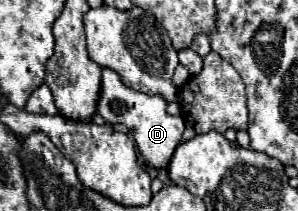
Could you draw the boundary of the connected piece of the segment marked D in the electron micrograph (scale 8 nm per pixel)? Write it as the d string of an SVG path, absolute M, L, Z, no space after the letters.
M110 68L102 70L102 86L100 86L98 102L96 102L96 112L108 124L124 124L124 126L128 126L140 154L154 168L166 168L168 166L176 146L180 144L182 132L186 128L184 118L182 116L170 116L166 112L166 106L168 106L168 102L162 96L144 94L140 90L134 90L128 84L124 84L120 74L116 74L114 70L110 70Z

